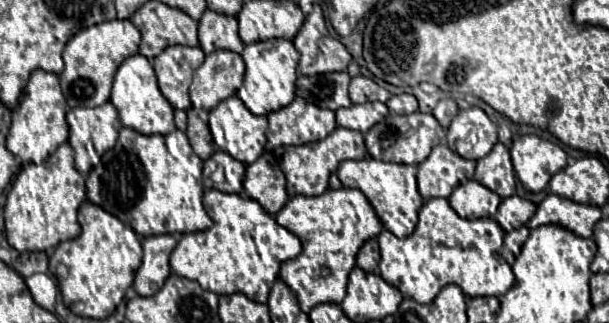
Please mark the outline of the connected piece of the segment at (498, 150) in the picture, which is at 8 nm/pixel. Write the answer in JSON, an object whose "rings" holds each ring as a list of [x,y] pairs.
{"rings":[[[496,144],[488,156],[480,158],[476,164],[476,174],[474,180],[480,182],[482,186],[490,188],[502,198],[508,198],[516,190],[516,176],[514,168],[510,162],[510,152],[504,144]]]}

